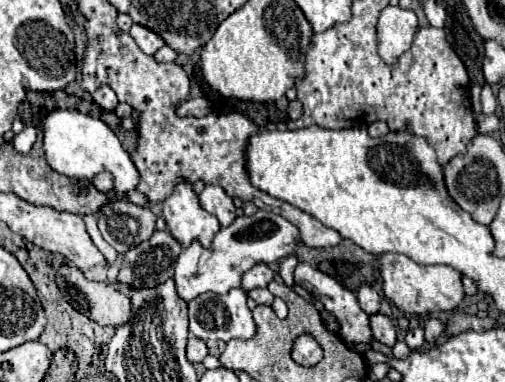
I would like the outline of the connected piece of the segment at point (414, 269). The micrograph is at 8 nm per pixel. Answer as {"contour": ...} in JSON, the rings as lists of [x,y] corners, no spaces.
{"contour":[[[382,253],[378,255],[378,261],[380,261],[384,297],[392,301],[404,313],[420,317],[428,313],[452,311],[464,299],[462,275],[448,265],[428,265],[426,267],[426,265],[414,263],[410,257],[400,255],[400,253]]]}

